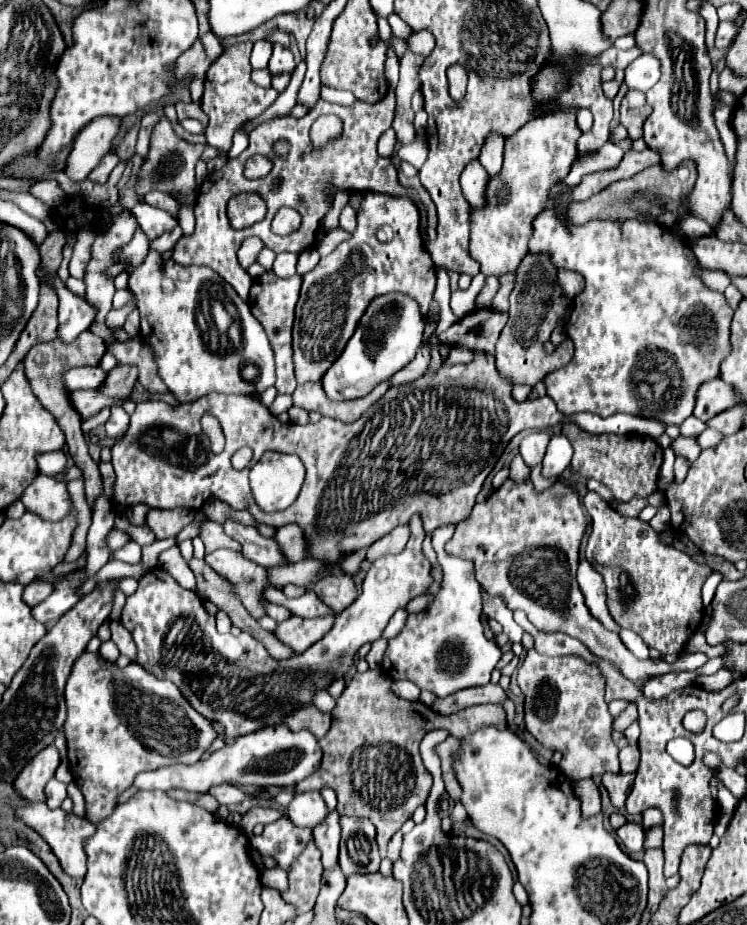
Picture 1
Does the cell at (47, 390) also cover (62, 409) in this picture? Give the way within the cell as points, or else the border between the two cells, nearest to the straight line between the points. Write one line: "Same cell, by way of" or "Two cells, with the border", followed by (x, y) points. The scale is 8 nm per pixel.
Same cell, by way of (58, 398)

